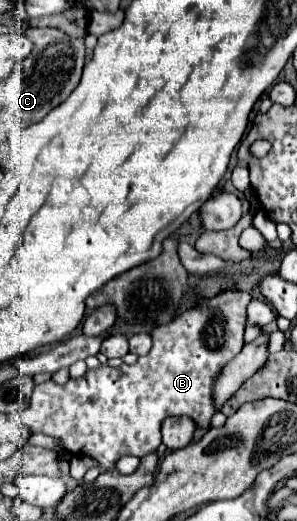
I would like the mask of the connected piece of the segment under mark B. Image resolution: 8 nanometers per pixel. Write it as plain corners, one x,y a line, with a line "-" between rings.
226,291
226,293
218,293
216,297
202,299
198,305
186,309
178,319
174,319
174,323
156,327
156,329
152,331
152,349
150,349
150,353
144,355
144,357
138,357
138,361
136,361
134,365
120,365
118,369
110,369
108,365
100,365
96,371
88,371
88,375
86,375
84,379
78,379
78,381
70,379
64,387
56,385
54,381
46,381
46,383
42,383
42,385
36,385
36,387
34,387
34,393
32,393
32,399
30,399
30,405
22,411
22,423
24,423
32,433
44,433
44,435
56,437
58,443
60,443
64,449
68,449
70,453
74,453
74,455
88,455
88,457
96,459
104,471
112,469
112,467
114,467
114,461
120,459
120,457
124,457
124,455
144,457
144,455
148,455
148,453
156,451
156,447
160,445
160,425
162,425
162,421
164,421
166,417
172,417
172,415
188,415
188,417
196,423
198,429
206,429
206,431
212,429
212,417
214,417
214,413
218,411
218,409
214,407
214,403
212,403
212,387
214,387
214,383
216,383
220,371
224,369
224,365
226,365
228,361
232,361
232,359
240,353
240,349
244,347
244,329
246,329
246,319
244,319
244,315
246,315
246,307
248,307
250,299
252,299
250,293
246,293
246,291

